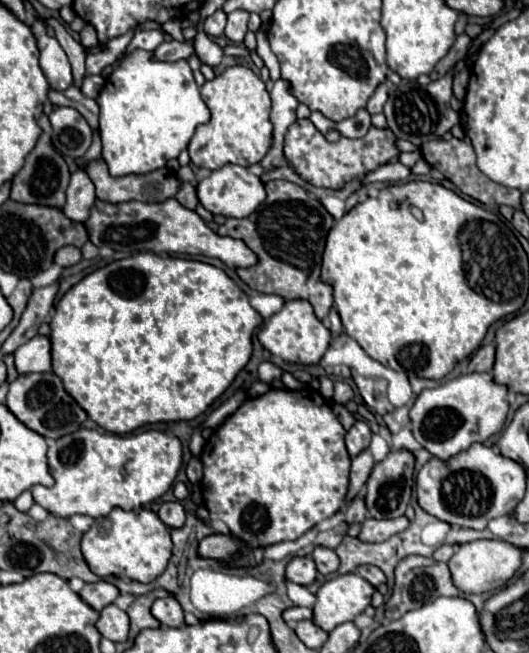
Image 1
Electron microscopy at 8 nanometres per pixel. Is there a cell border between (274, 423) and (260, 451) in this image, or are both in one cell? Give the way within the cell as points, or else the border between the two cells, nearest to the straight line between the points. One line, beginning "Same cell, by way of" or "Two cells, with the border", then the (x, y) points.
Same cell, by way of (265, 455)

